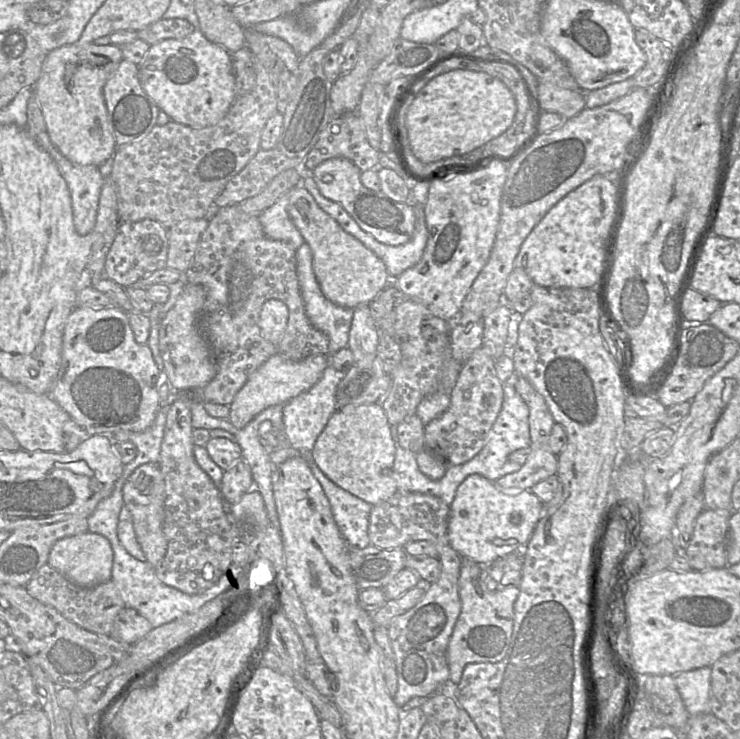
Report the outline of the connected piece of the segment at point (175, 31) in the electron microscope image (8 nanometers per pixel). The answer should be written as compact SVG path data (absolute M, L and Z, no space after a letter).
M161 18L138 30L137 37L152 45L168 38L182 39L194 30L195 27L185 19Z

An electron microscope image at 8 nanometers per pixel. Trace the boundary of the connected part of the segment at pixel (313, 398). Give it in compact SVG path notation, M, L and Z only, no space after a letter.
M328 365L319 381L309 390L294 397L284 404L283 424L284 431L289 438L290 447L301 453L310 454L315 442L325 429L330 417L336 412L335 392L345 372Z

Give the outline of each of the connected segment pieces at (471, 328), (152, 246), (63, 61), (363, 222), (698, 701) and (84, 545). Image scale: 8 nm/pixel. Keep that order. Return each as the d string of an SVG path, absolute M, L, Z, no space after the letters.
M484 318L453 326L450 333L453 357L464 364L477 349L482 347L483 335Z
M152 219L122 221L107 254L104 275L123 287L133 285L140 278L166 267L168 254L167 228Z
M77 41L48 52L44 59L34 93L51 142L73 163L99 167L113 157L117 145L108 120L103 87L123 58L121 46Z
M344 157L325 160L313 172L321 194L339 203L362 230L383 244L398 246L407 243L412 238L416 226L414 207L408 203L396 202L381 191L366 188L361 183L361 173L362 171L350 159Z
M702 667L674 676L690 716L710 712L711 667Z
M86 531L56 541L50 550L47 564L76 585L94 587L111 580L113 552L104 536Z

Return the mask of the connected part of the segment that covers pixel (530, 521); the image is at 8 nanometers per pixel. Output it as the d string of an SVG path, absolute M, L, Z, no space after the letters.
M479 474L469 475L457 488L454 500L450 505L448 524L448 542L462 558L470 559L479 565L491 564L511 553L521 552L538 523L545 504L530 490L514 494L504 494L496 483Z

